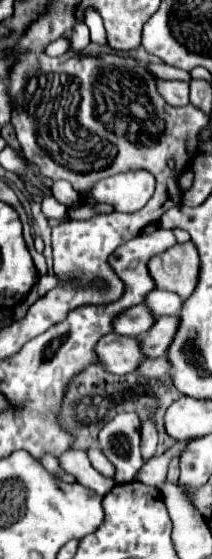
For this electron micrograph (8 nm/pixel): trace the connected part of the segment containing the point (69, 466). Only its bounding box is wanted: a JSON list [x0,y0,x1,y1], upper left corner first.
[57,448,115,496]

